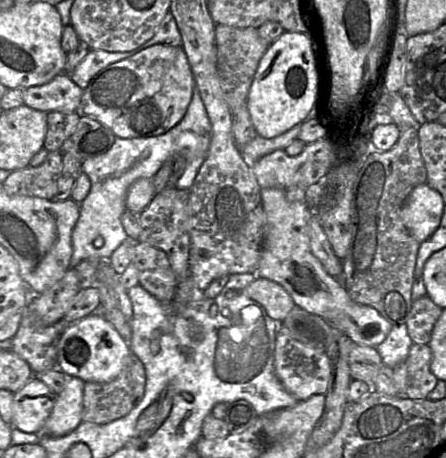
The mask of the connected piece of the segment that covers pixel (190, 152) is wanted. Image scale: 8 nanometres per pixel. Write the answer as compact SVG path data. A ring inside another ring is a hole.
M194 81L192 99L186 113L169 131L151 137L116 137L107 152L83 161L81 172L89 176L91 189L88 196L80 203L80 216L72 232L73 253L69 269L75 268L88 258L108 260L114 251L129 239L121 222L121 215L126 210L128 188L136 180L153 178L166 161L182 156L186 160L186 167L178 178L176 188L189 190L208 155L211 136L212 125ZM97 237L103 239L101 247L94 245Z

